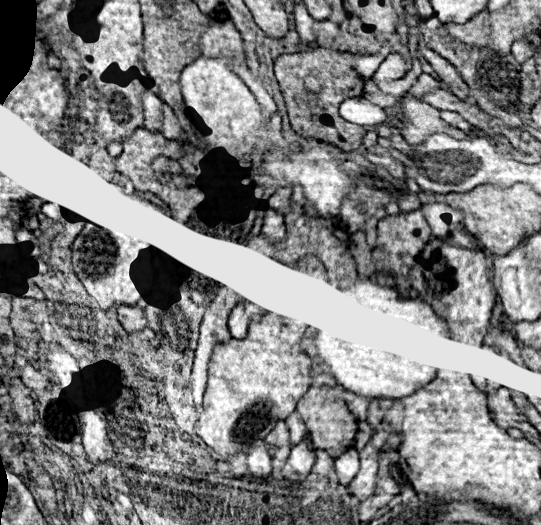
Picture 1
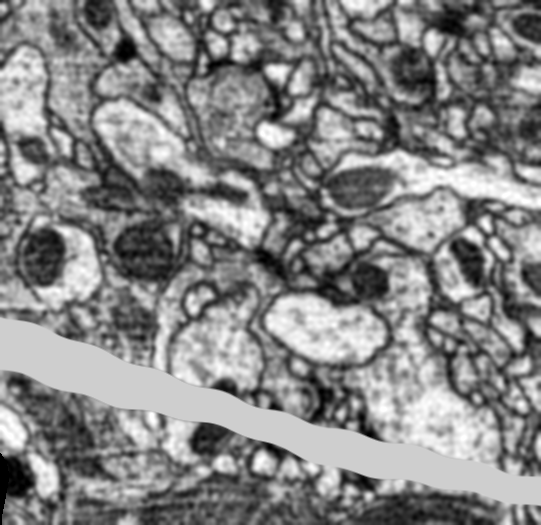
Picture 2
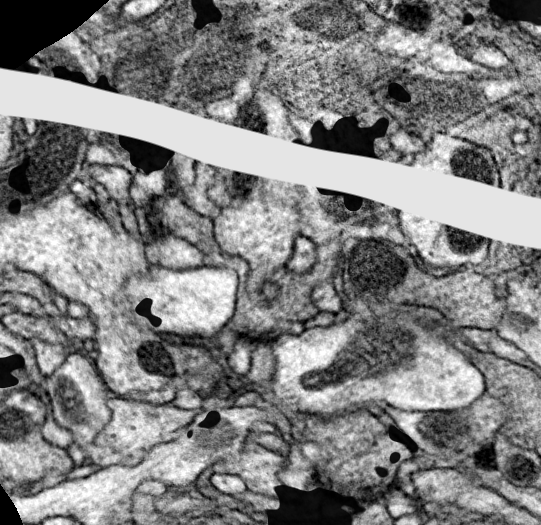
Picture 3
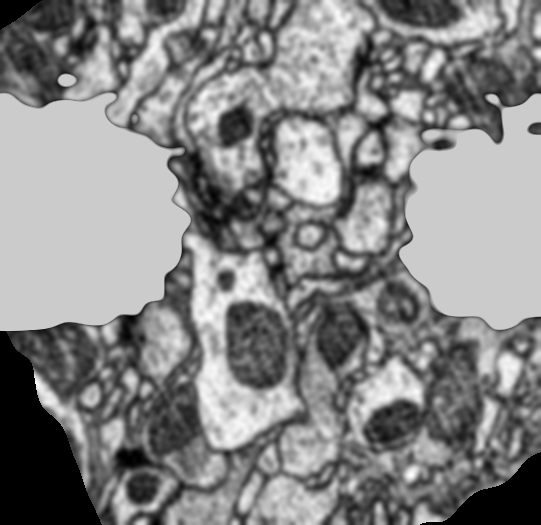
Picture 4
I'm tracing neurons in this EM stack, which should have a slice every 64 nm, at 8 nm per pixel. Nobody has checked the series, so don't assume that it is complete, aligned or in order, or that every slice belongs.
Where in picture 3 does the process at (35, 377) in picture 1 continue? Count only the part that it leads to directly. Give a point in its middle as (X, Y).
(484, 29)

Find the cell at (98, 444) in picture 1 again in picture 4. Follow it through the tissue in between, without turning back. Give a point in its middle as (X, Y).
(510, 366)

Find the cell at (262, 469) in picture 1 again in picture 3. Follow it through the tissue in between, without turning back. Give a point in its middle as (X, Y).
(224, 109)

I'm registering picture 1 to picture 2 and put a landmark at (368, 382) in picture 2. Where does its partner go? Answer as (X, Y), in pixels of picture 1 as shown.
(406, 415)

